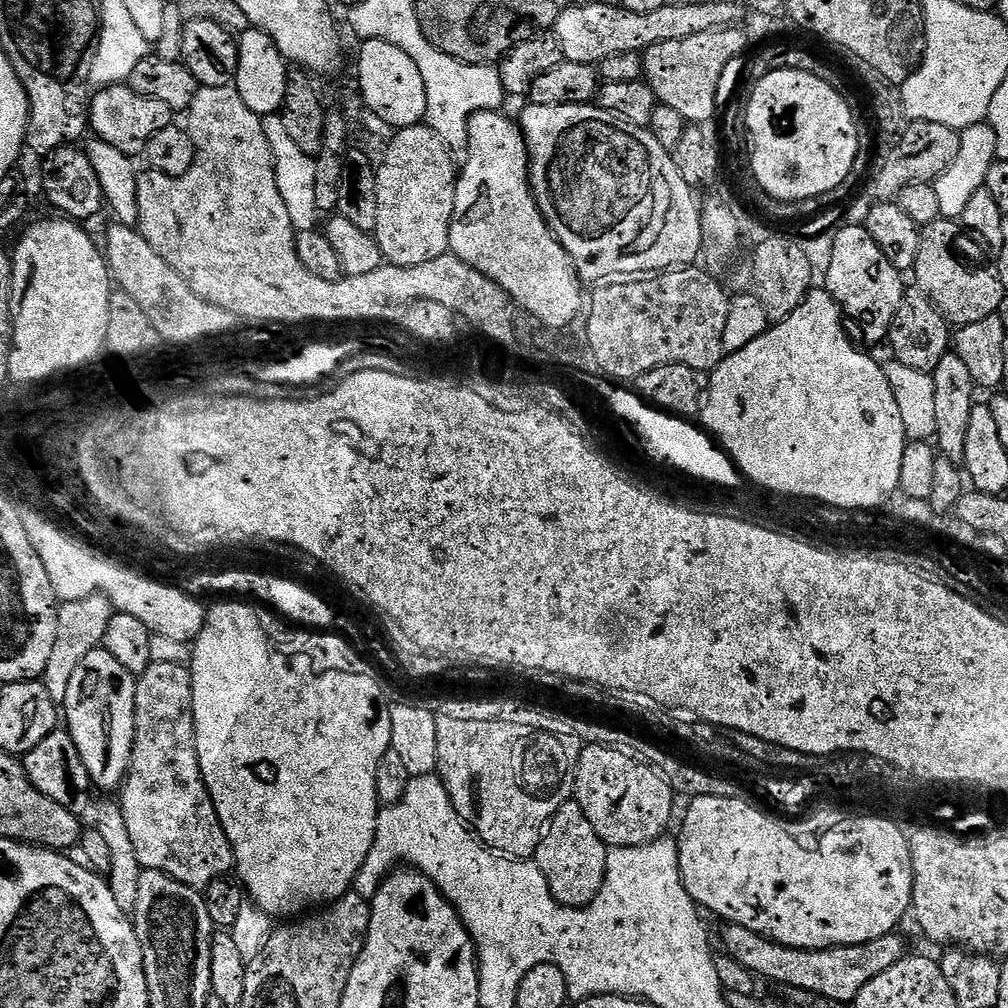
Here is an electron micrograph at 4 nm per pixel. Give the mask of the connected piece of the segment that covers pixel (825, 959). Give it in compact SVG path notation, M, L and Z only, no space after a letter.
M725 923L723 927L720 932L720 940L724 943L723 951L738 962L742 962L742 966L746 966L746 970L750 970L753 976L761 981L773 980L776 986L810 990L810 994L822 994L822 998L834 998L834 1002L842 1002L845 1006L855 1001L856 995L860 993L862 986L866 986L866 982L878 978L878 974L882 974L885 970L890 970L890 966L903 960L906 955L904 940L896 932L886 934L882 938L874 938L874 942L862 942L854 946L787 948L781 944L775 944L773 940L767 940L762 934L754 934L754 930L746 930L746 926Z

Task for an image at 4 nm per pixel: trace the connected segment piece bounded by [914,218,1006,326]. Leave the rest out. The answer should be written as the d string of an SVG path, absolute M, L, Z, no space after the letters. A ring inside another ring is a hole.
M941 218L923 225L914 269L915 287L931 298L932 305L952 326L982 322L982 318L995 316L1000 311L1000 304L1006 299L1006 289L993 269L991 272L988 268L967 268L952 253L952 243L959 232L962 232L962 228L955 219Z

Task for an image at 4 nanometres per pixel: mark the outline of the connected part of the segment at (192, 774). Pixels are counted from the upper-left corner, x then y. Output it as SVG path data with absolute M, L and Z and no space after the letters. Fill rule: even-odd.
M152 663L136 681L134 746L128 774L118 792L118 803L142 869L158 870L197 890L203 890L210 882L227 877L235 869L234 850L222 830L222 822L214 810L214 802L206 790L198 762L192 713L192 673L185 665Z

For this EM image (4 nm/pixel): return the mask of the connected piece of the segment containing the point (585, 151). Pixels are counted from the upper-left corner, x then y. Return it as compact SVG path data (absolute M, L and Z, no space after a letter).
M529 103L527 107L528 109L526 109L521 116L518 116L518 125L524 137L524 144L528 147L528 185L532 188L532 196L536 199L538 210L542 213L542 215L544 215L544 220L548 224L548 228L556 236L557 242L564 247L566 254L572 259L572 267L575 268L576 274L580 277L581 281L588 282L588 280L600 280L596 282L608 282L613 278L632 278L637 274L659 274L661 272L667 272L669 270L675 270L685 266L692 266L697 263L696 255L699 257L704 247L704 222L702 219L701 205L699 203L696 205L696 200L692 197L695 196L694 189L692 189L692 187L689 186L682 178L682 174L678 170L678 166L672 161L671 151L661 145L658 138L656 138L648 128L639 128L638 126L634 126L628 120L624 120L620 116L615 116L606 110L602 110L595 103L563 104L562 106L538 106L537 104Z

